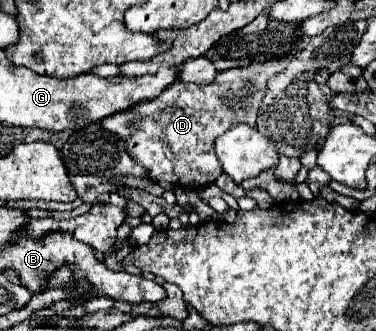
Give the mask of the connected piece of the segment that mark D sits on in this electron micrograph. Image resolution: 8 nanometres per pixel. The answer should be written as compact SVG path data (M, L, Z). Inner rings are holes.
M297 45L285 59L223 71L211 85L177 81L155 101L145 101L145 105L139 105L139 109L129 109L127 113L115 113L115 117L107 117L107 121L101 121L101 125L103 129L111 129L127 141L131 157L149 169L149 179L165 179L187 189L201 189L223 173L213 149L215 139L235 123L247 123L255 127L267 81L285 69L289 59L295 57L299 49L301 45ZM157 139L161 141L161 149L157 149Z

